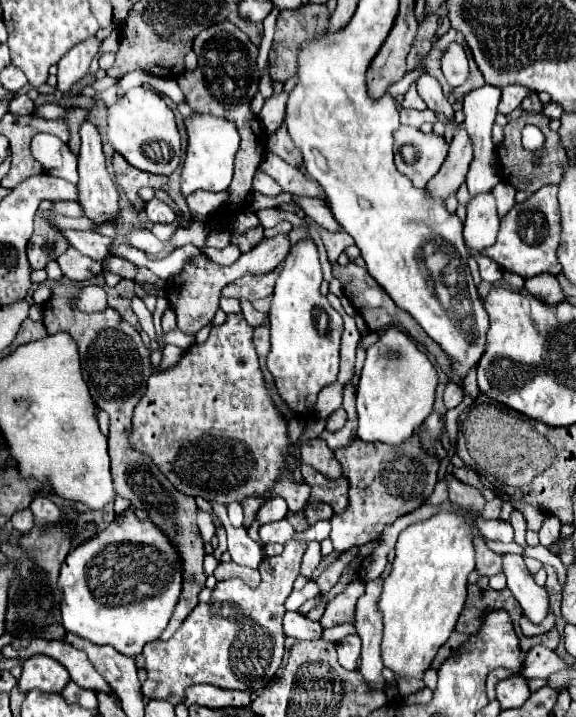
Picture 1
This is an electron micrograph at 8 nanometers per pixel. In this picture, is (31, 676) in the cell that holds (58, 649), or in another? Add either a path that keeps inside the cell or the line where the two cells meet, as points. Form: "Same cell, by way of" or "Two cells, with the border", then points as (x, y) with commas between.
Two cells, with the border (24, 660), (35, 655), (49, 656), (66, 668), (71, 681)

